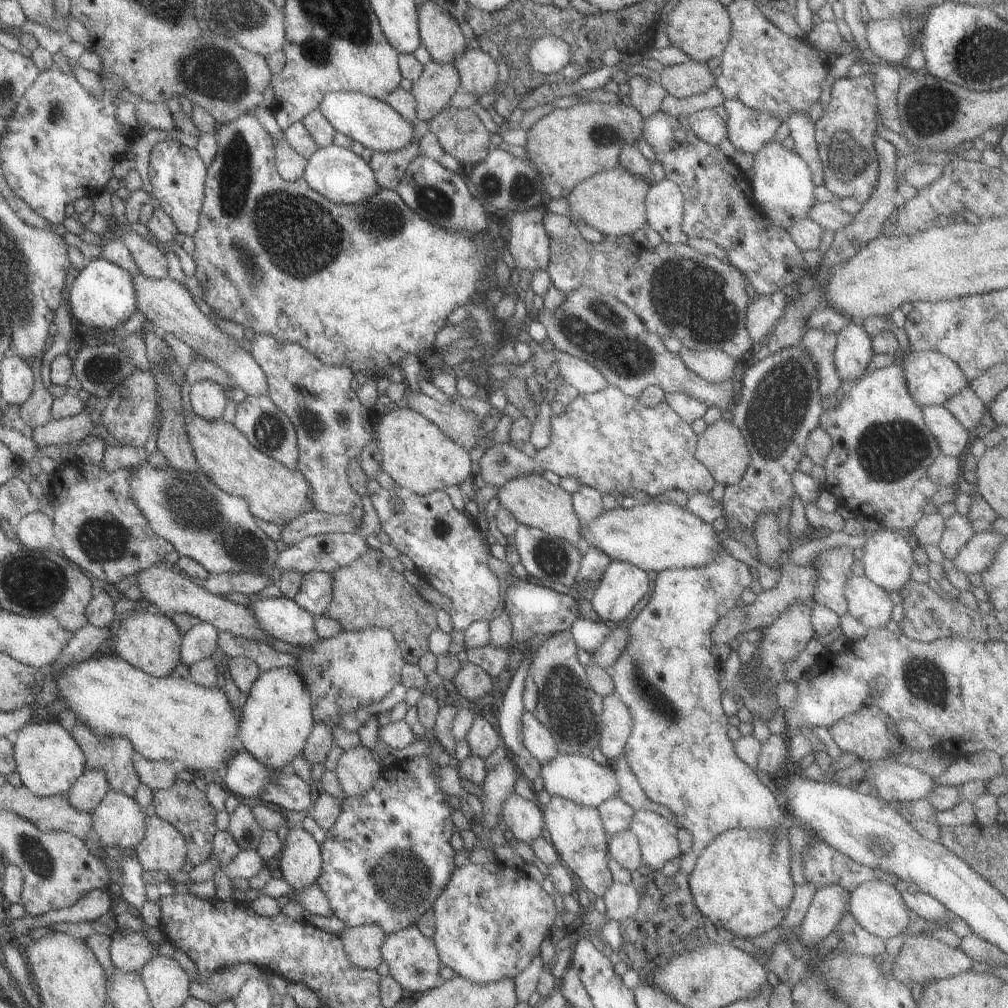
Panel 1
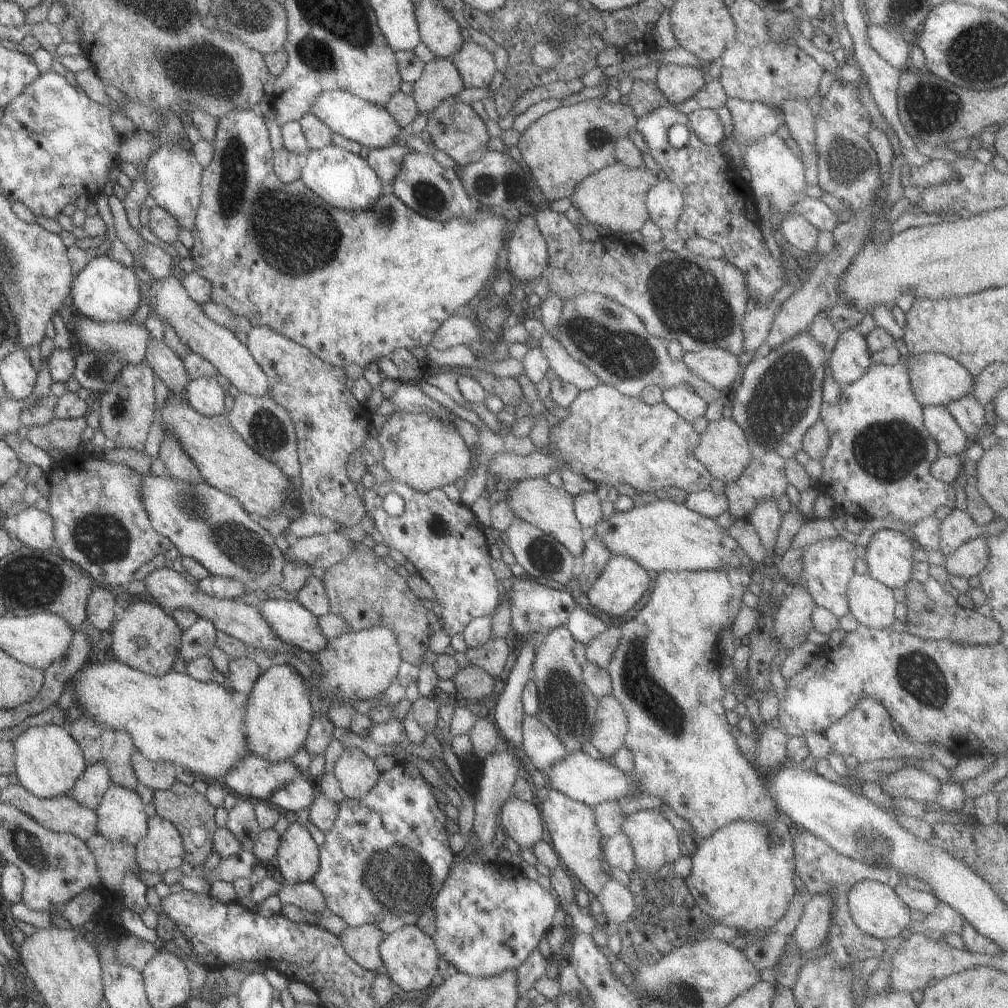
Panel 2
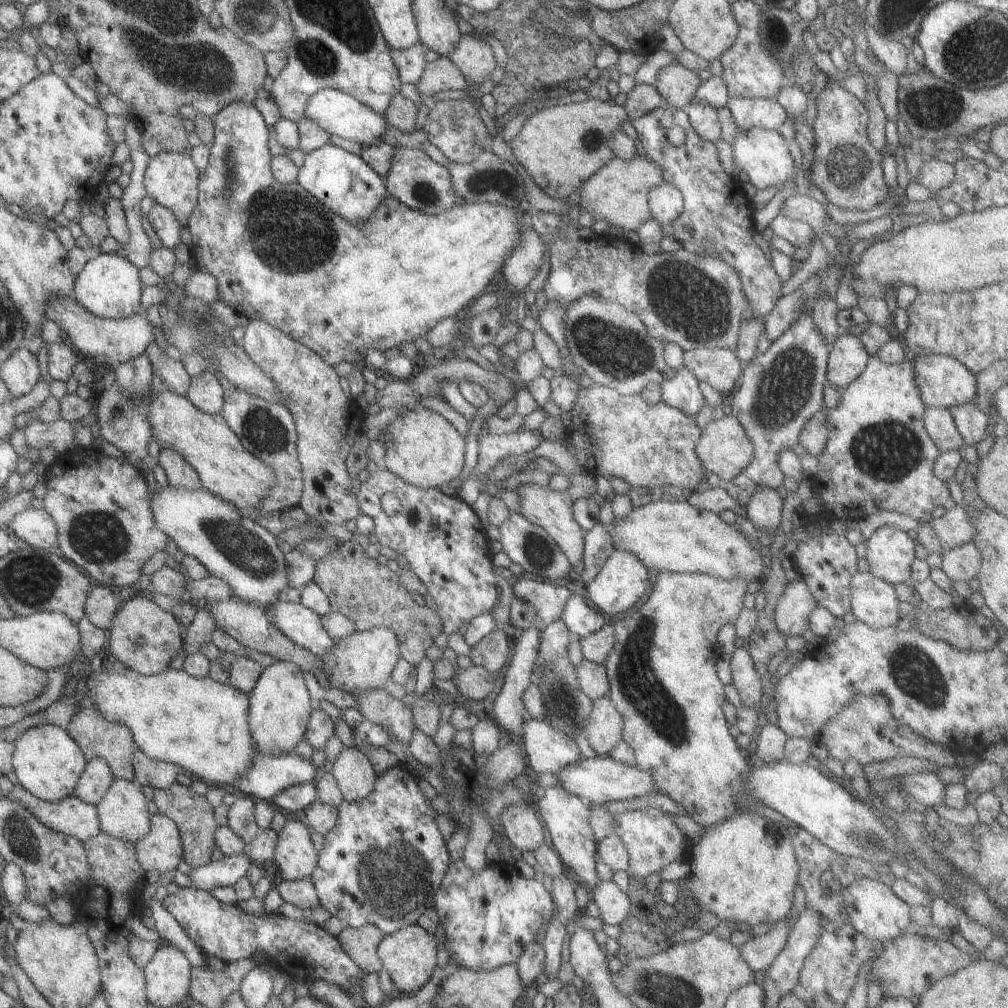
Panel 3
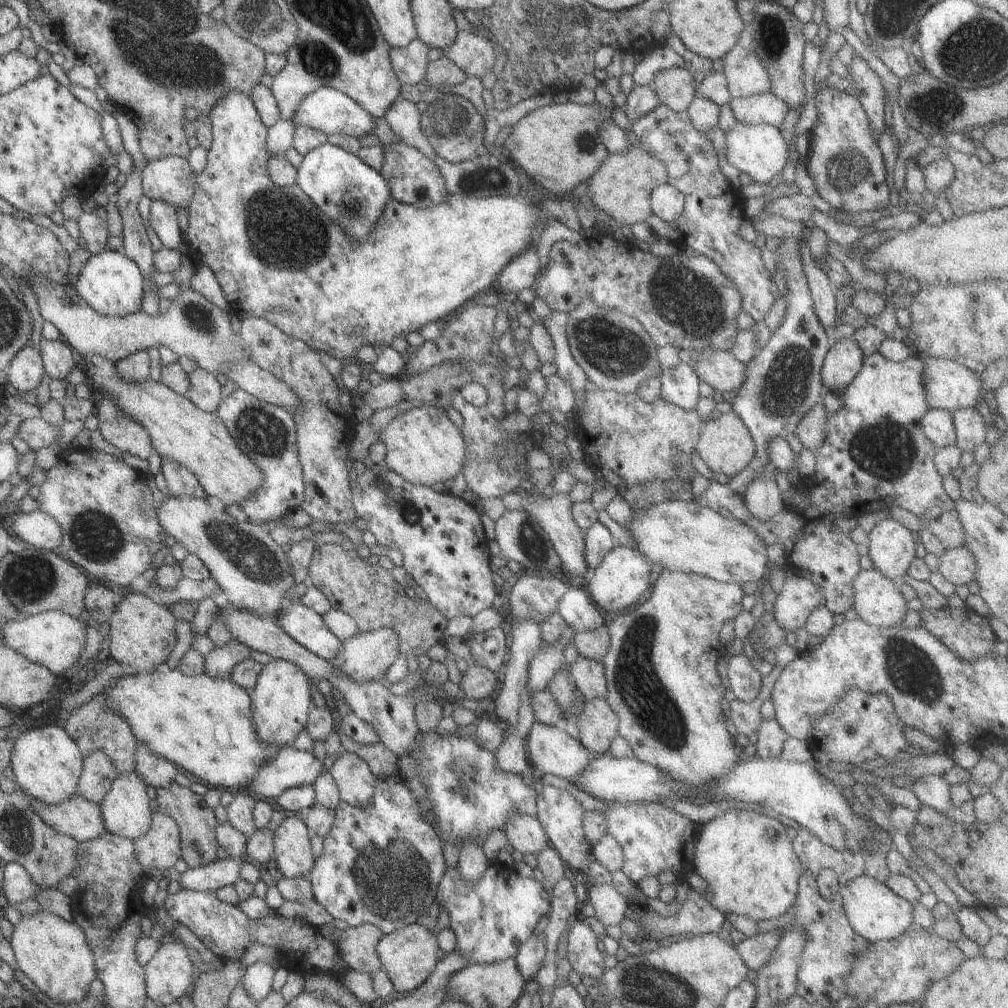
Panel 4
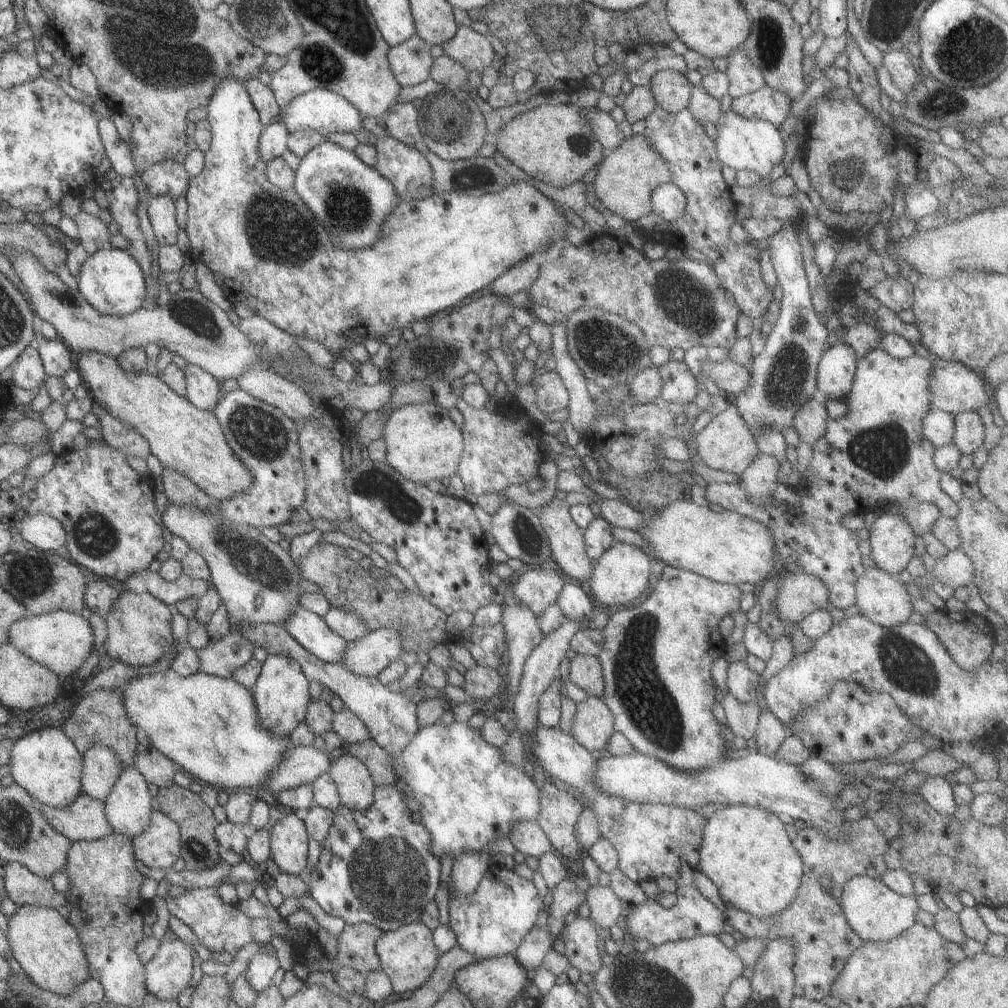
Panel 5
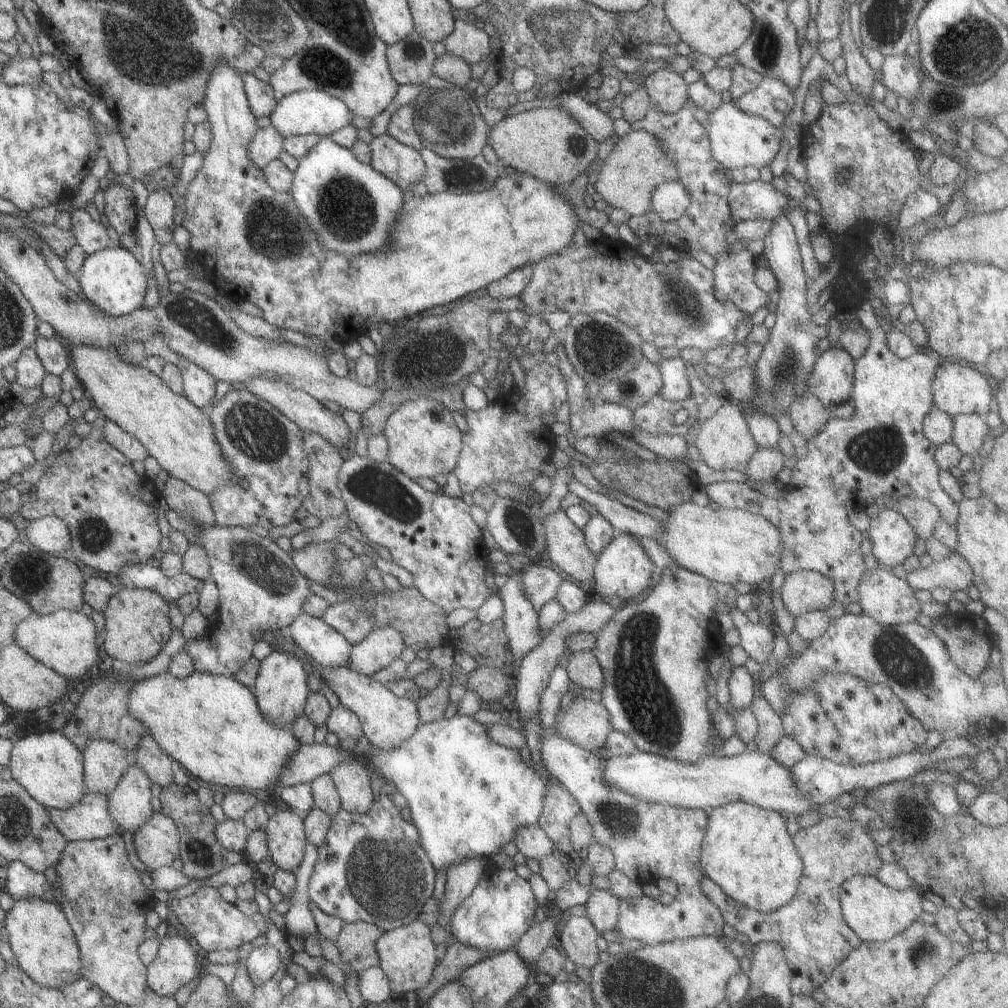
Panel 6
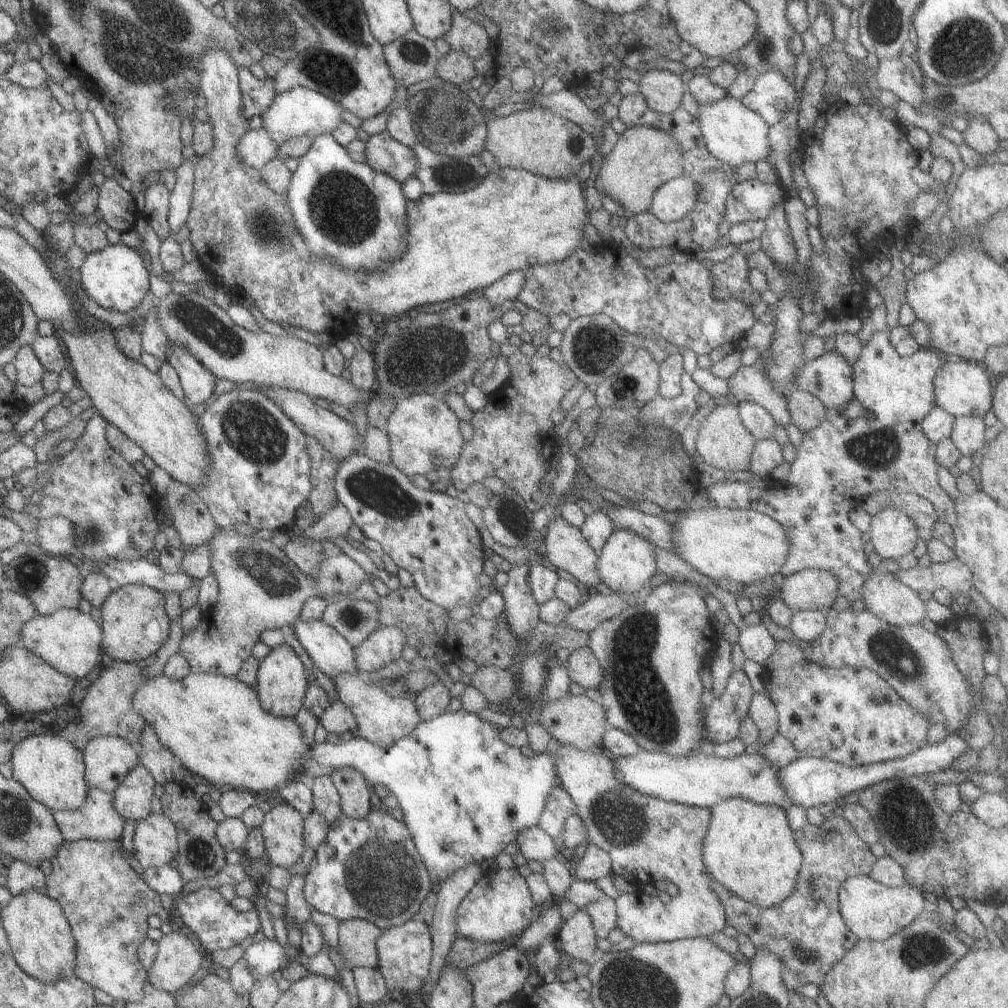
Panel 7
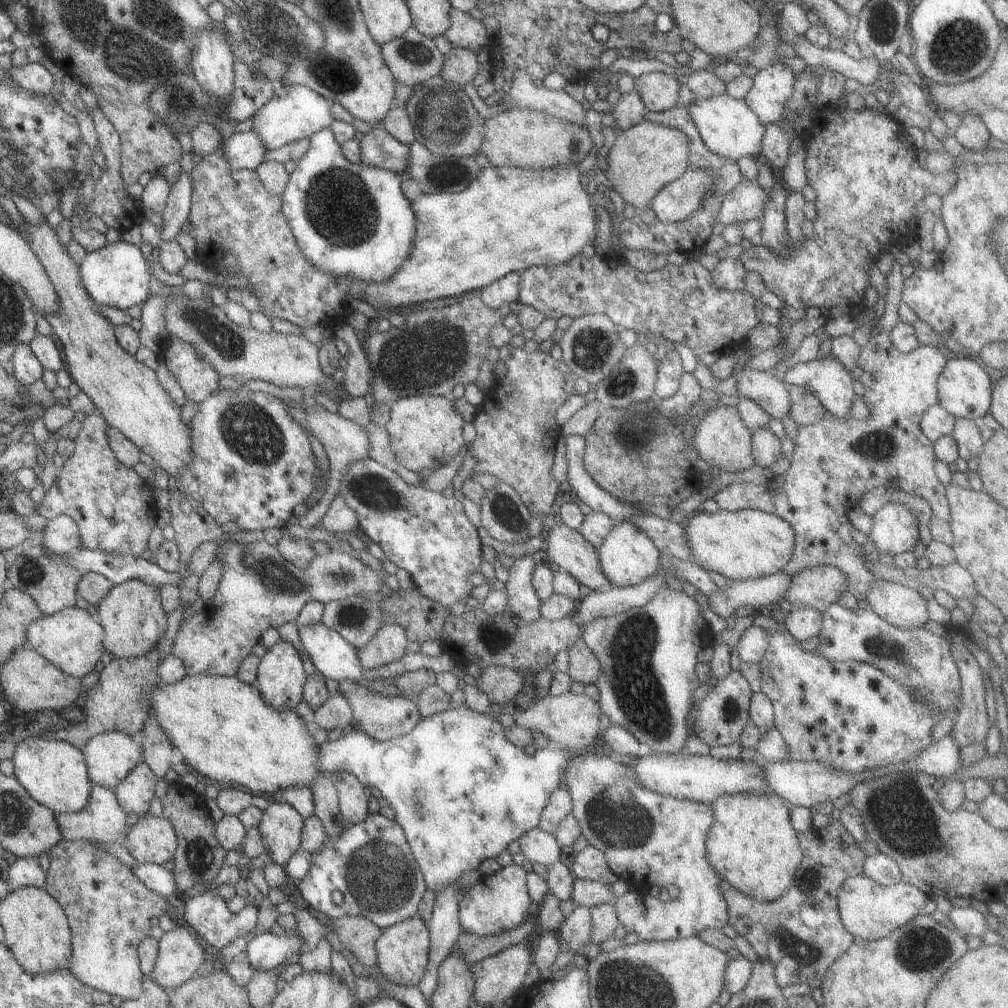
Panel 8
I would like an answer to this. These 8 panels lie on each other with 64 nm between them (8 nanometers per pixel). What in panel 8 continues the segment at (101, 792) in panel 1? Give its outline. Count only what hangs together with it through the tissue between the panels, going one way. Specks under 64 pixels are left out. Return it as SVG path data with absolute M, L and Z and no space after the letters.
M120 731L93 736L80 748L92 784L114 789L137 765L143 762L143 746L138 737Z

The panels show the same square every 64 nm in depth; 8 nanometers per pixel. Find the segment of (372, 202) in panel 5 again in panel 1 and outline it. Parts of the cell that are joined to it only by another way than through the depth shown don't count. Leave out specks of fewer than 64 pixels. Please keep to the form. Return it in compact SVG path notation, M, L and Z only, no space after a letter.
M334 143L312 153L307 160L302 178L312 190L319 192L324 198L347 205L364 203L380 189L369 162L366 162L361 155L354 154L351 150Z

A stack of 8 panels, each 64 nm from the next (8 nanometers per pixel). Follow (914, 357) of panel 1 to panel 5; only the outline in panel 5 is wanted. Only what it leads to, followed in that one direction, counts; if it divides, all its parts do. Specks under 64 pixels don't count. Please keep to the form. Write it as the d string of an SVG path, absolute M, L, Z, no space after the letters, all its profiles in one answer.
M934 359L929 376L930 404L934 410L957 415L987 404L983 375L956 361Z

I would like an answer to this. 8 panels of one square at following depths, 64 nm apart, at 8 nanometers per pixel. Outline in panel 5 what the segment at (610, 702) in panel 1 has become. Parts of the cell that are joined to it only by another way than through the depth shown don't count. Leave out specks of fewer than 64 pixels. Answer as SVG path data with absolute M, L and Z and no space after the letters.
M587 697L576 705L576 716L570 733L585 749L600 752L607 748L615 731L614 715L601 697Z

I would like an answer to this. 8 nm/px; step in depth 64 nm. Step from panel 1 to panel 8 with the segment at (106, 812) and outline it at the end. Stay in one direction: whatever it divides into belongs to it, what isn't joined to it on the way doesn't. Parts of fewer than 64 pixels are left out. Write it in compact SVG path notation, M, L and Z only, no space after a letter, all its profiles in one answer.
M146 763L137 764L114 788L118 804L127 814L148 814L150 802L156 796L156 782L157 776Z

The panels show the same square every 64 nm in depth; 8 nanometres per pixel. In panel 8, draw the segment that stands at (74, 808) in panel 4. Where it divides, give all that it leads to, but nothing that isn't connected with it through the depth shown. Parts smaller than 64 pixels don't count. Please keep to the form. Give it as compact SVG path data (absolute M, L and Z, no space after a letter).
M93 785L89 801L82 810L73 812L70 816L55 813L55 822L61 835L67 841L94 841L123 843L128 828L126 826L127 812L118 804L115 789Z

